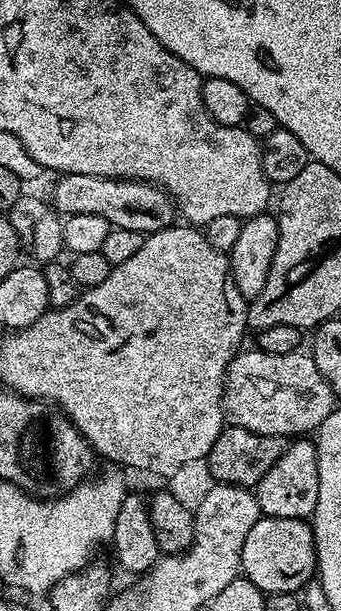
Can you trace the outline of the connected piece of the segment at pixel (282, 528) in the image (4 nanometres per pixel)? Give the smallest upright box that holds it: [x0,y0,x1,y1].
[241,515,318,595]

